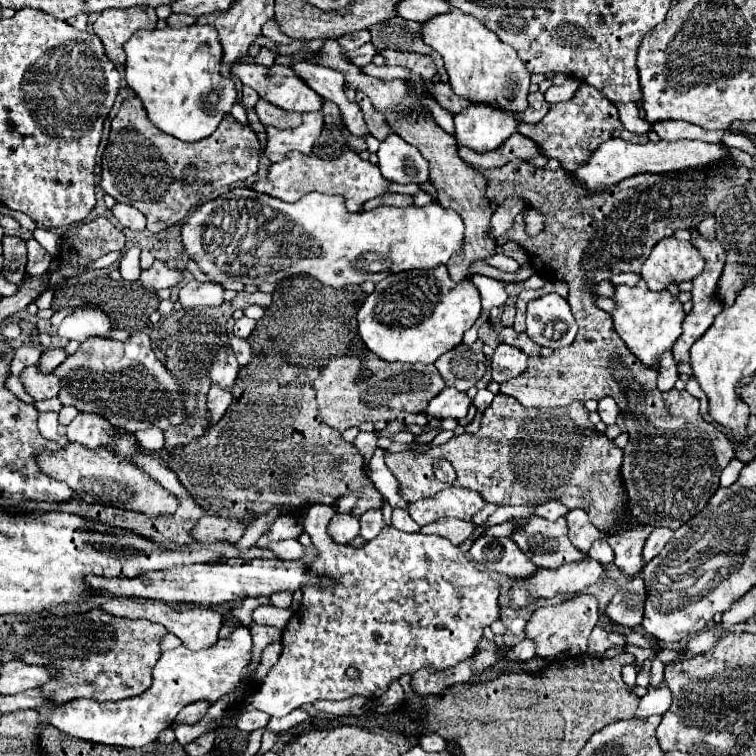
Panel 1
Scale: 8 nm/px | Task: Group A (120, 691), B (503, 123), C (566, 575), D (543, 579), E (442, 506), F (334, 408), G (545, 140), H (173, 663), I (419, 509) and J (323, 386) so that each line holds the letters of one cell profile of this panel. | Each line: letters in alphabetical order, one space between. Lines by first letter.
A
B
C D
E I
F J
G
H

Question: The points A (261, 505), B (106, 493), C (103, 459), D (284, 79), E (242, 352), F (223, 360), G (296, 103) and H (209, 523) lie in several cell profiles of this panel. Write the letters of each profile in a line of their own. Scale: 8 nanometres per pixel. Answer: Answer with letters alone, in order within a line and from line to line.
A
B C
D G
E
F
H

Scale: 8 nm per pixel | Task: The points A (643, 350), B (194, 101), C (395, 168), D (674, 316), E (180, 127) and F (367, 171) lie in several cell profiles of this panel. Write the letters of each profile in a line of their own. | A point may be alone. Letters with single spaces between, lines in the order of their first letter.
A D
B E
C
F

